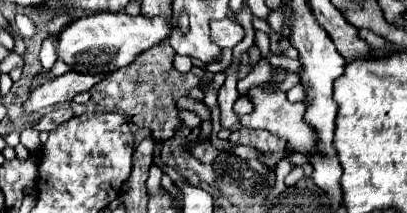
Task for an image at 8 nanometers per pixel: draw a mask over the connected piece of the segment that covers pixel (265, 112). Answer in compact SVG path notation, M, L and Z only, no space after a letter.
M251 87L247 91L247 97L253 101L253 113L243 115L239 119L239 123L243 127L251 127L251 129L265 129L277 137L287 139L287 143L297 149L299 153L307 153L309 149L313 149L315 145L315 133L313 129L303 121L303 113L305 113L305 105L303 103L289 103L285 93L281 91L269 91L265 87Z

